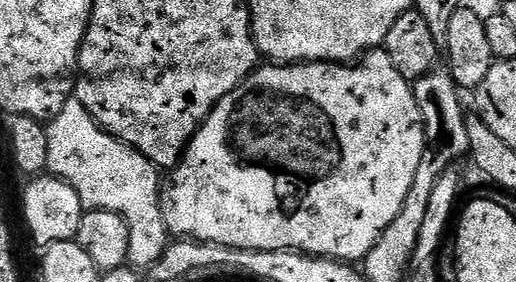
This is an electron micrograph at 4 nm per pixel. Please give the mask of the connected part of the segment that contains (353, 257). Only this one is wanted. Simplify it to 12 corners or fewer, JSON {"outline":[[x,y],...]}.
{"outline":[[383,48],[257,65],[169,235],[363,263],[424,121]]}

